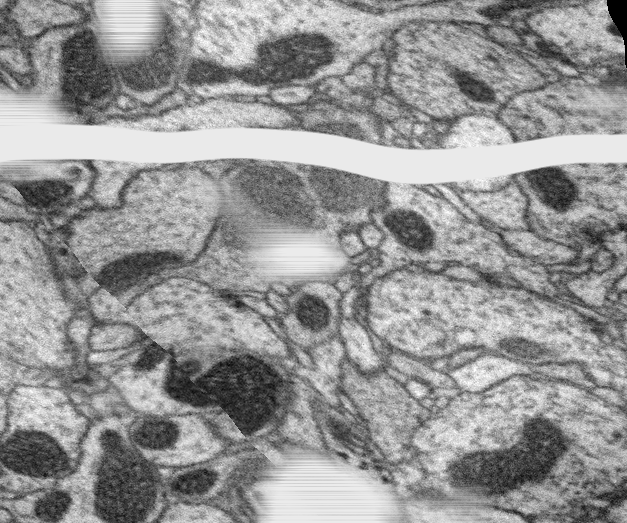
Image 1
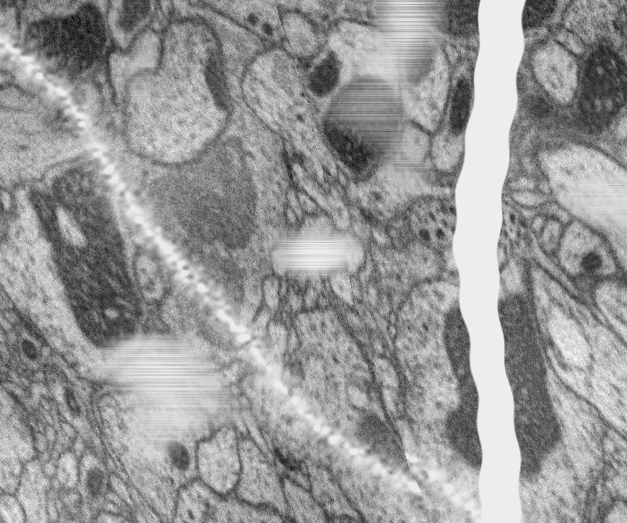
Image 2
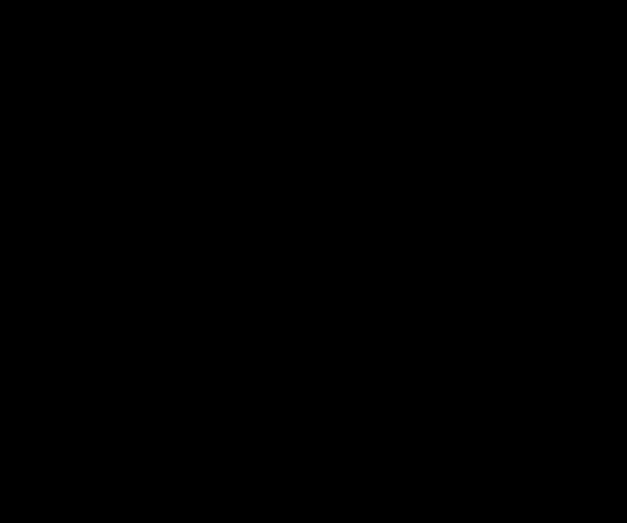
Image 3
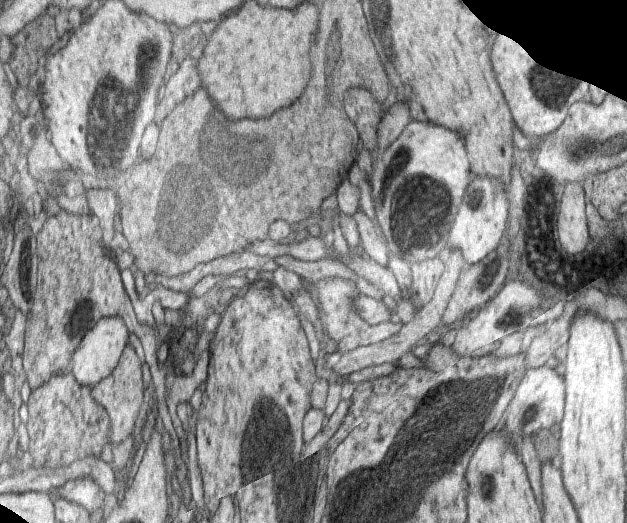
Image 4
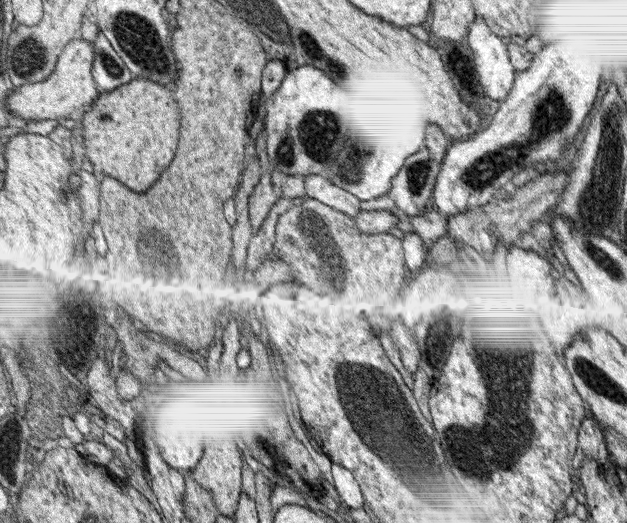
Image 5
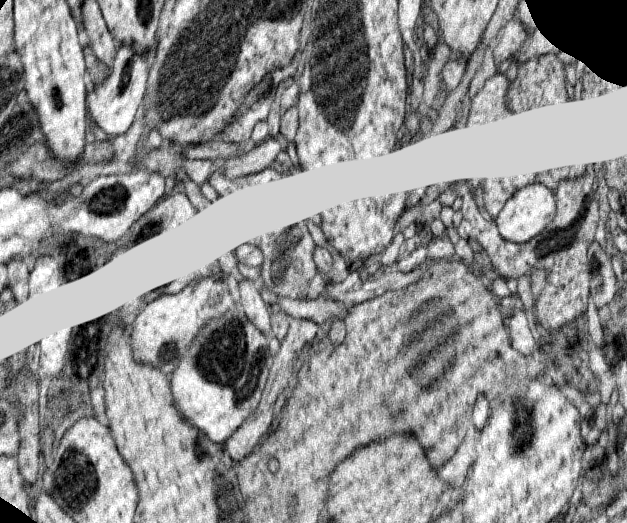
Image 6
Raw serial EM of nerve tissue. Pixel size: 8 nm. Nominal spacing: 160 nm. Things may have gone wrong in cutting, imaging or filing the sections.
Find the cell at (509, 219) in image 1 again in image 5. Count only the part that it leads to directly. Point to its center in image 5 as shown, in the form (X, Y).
(221, 472)

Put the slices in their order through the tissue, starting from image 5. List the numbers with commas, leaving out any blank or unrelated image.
5, 6, 4, 2, 1

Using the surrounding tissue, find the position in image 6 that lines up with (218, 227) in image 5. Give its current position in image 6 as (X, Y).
(359, 345)

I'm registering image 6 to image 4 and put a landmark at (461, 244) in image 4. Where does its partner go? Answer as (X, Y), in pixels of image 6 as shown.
(173, 306)

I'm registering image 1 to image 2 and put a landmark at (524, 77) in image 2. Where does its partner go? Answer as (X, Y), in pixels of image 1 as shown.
(182, 486)

